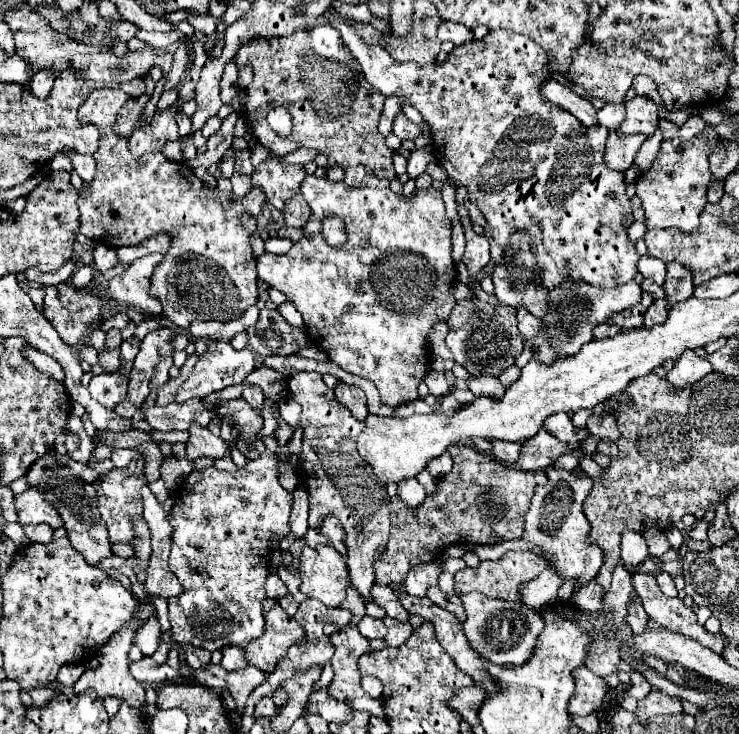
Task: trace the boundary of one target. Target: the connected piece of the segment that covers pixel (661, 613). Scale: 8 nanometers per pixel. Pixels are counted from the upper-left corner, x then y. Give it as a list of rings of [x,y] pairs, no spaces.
[[[633,574],[635,590],[639,592],[639,598],[643,602],[645,612],[651,620],[661,624],[667,630],[681,632],[687,638],[697,640],[699,644],[707,646],[709,650],[721,654],[723,650],[723,636],[721,634],[709,634],[703,626],[697,624],[695,612],[683,604],[679,598],[667,598],[663,592],[659,592],[659,584],[655,580],[655,574]]]

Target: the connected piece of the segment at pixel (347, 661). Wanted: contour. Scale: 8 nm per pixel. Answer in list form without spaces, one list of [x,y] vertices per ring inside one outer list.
[[[349,624],[349,626],[343,626],[341,630],[333,632],[329,636],[333,648],[335,648],[335,656],[331,660],[333,664],[333,680],[327,688],[329,696],[331,698],[337,698],[337,700],[347,700],[351,702],[353,710],[359,710],[359,708],[371,708],[371,714],[373,716],[379,716],[379,718],[385,718],[385,712],[383,712],[383,706],[379,700],[367,696],[359,684],[361,676],[357,674],[357,660],[359,656],[367,654],[371,648],[369,648],[369,640],[363,638],[357,630],[357,626]]]

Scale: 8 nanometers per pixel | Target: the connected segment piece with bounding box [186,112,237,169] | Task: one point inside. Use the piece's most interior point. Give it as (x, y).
(218, 143)

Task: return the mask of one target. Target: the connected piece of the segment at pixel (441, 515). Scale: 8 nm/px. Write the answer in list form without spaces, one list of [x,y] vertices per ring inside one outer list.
[[[451,446],[453,468],[437,480],[437,490],[417,508],[409,508],[399,496],[389,502],[391,538],[385,552],[375,562],[377,584],[403,584],[409,568],[419,562],[435,560],[455,544],[489,544],[497,538],[519,538],[523,532],[523,516],[529,508],[533,490],[547,482],[543,470],[519,470],[495,462],[487,454],[467,446]]]

